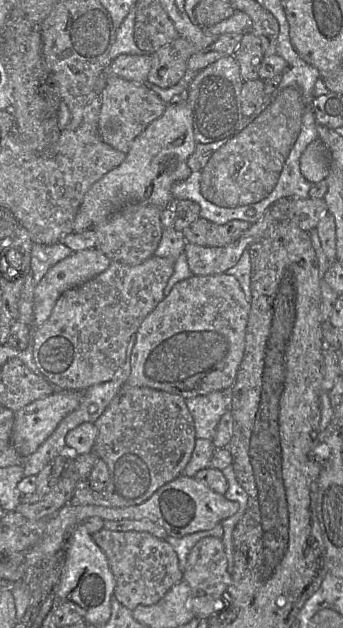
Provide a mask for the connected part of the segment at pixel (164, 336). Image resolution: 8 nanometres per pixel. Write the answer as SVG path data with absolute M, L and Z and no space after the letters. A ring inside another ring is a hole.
M226 273L192 276L176 283L135 333L136 341L130 355L130 375L126 384L177 394L184 399L230 389L244 357L250 311L251 301L246 299L234 276Z

